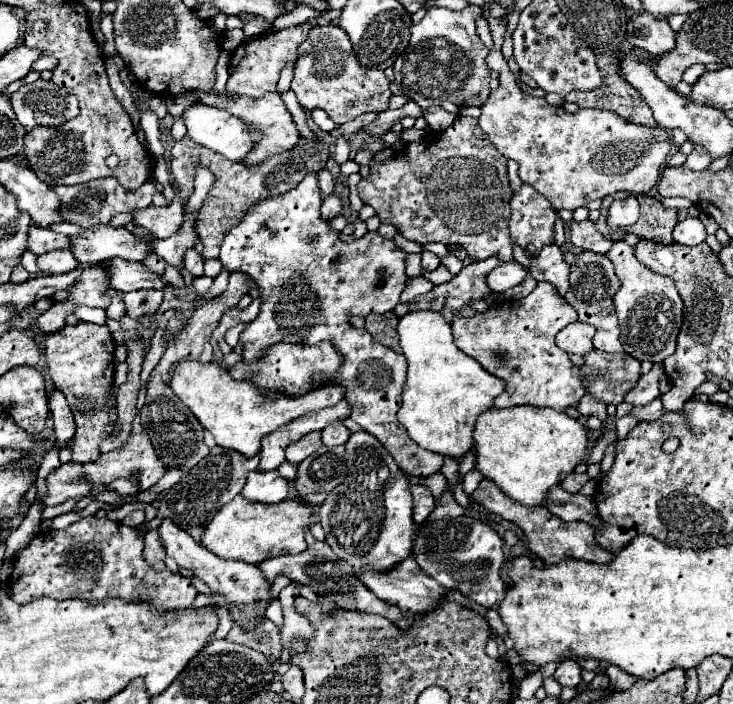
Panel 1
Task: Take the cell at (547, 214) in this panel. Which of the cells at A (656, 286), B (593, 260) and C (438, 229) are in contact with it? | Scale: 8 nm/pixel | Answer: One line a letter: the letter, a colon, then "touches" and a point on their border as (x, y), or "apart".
A: apart
B: apart
C: touches (508, 219)

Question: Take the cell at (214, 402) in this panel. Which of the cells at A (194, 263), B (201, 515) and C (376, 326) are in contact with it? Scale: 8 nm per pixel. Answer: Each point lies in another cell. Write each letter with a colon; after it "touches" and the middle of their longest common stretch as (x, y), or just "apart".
A: apart
B: touches (236, 451)
C: apart

